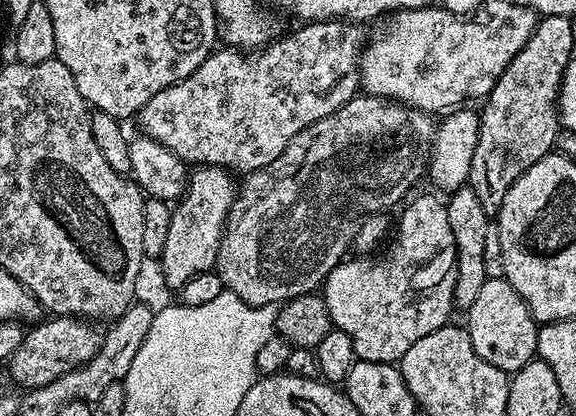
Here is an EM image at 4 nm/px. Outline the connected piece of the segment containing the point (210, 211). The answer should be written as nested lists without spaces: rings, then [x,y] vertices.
[[[199,165],[189,170],[186,191],[172,209],[172,223],[168,227],[168,239],[160,258],[162,277],[171,291],[181,289],[188,279],[209,273],[217,266],[226,216],[236,196],[236,181],[234,185],[233,179],[231,170],[222,169],[219,165]]]

